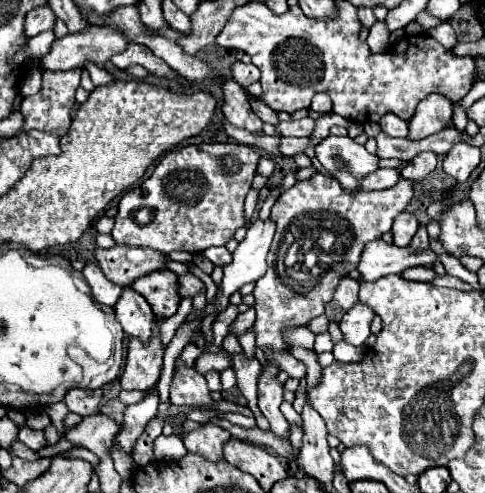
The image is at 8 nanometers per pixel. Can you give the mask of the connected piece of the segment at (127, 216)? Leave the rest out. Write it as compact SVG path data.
M202 143L168 151L152 175L120 199L118 215L114 219L116 223L110 233L112 239L116 245L150 247L162 255L168 255L170 251L202 253L212 245L226 245L234 237L236 229L248 225L244 217L244 197L252 187L258 159L258 149L240 143Z

